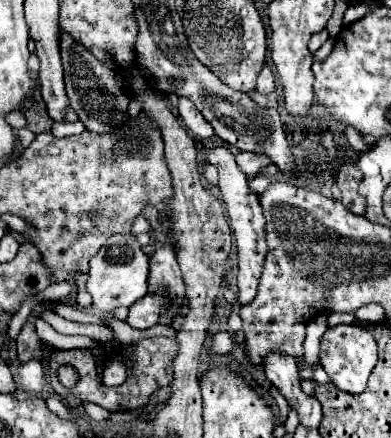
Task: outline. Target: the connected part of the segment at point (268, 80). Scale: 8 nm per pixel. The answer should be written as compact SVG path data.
M264 64L262 72L260 72L260 76L258 76L258 86L256 86L256 90L262 92L262 94L270 94L270 92L274 92L274 88L276 88L276 86L274 86L274 74L272 74L270 66Z

